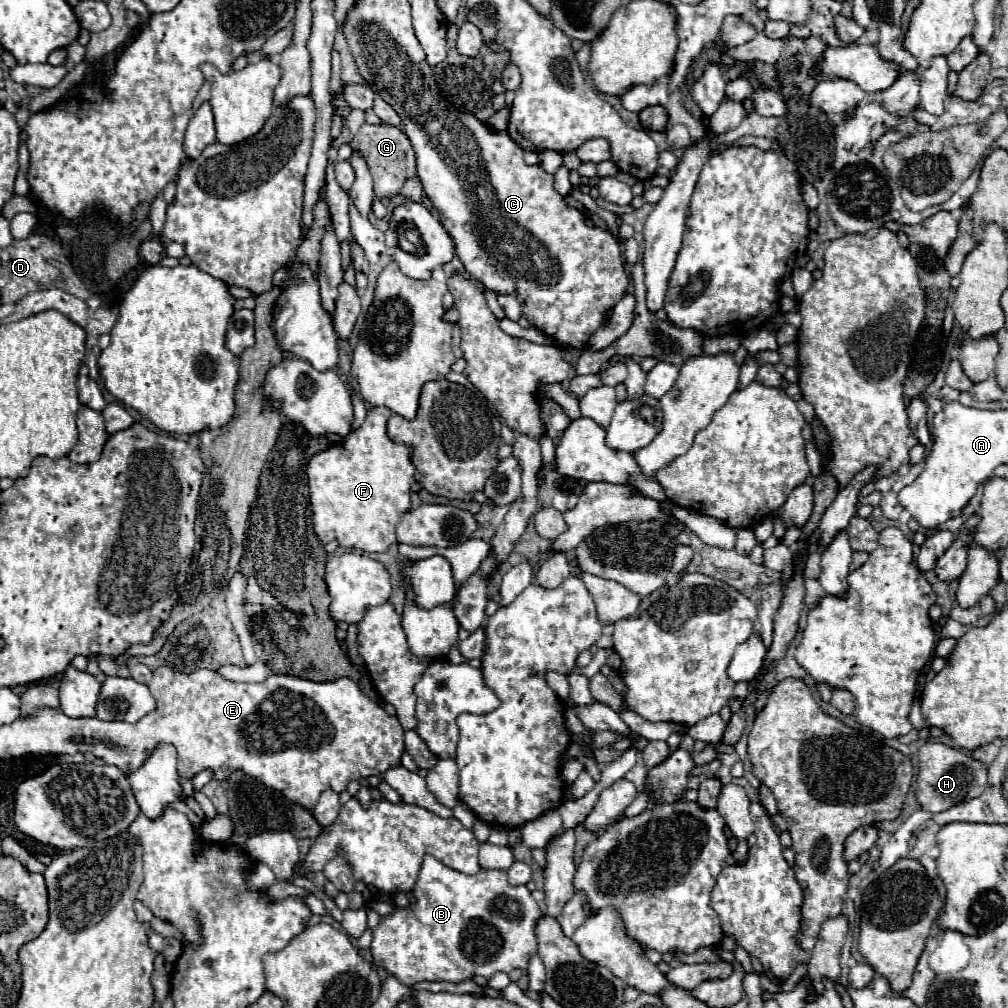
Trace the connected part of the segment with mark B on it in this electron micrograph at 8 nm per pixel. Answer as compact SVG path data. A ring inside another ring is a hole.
M426 855L412 897L414 903L396 907L390 915L380 917L380 923L372 929L374 965L384 967L404 985L412 987L420 981L462 983L474 975L490 979L498 971L510 973L512 969L526 969L530 957L536 953L534 927L542 913L524 885L514 887L508 883L506 871L480 869L476 875L464 875Z

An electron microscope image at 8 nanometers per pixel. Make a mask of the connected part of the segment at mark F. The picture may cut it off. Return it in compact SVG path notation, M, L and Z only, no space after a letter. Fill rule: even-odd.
M372 407L358 431L310 459L306 475L314 531L322 543L338 539L342 547L356 547L366 553L382 553L396 543L396 525L410 509L414 465L410 463L410 449L388 439L386 423L390 417L388 407Z

